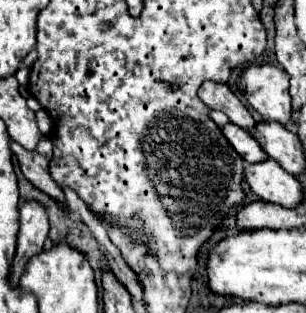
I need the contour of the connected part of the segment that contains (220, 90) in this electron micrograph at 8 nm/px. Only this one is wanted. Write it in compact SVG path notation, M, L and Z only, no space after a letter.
M203 82L199 88L199 98L211 108L211 110L221 110L229 116L229 120L249 132L255 128L255 120L249 114L247 106L237 98L227 84L221 82Z

